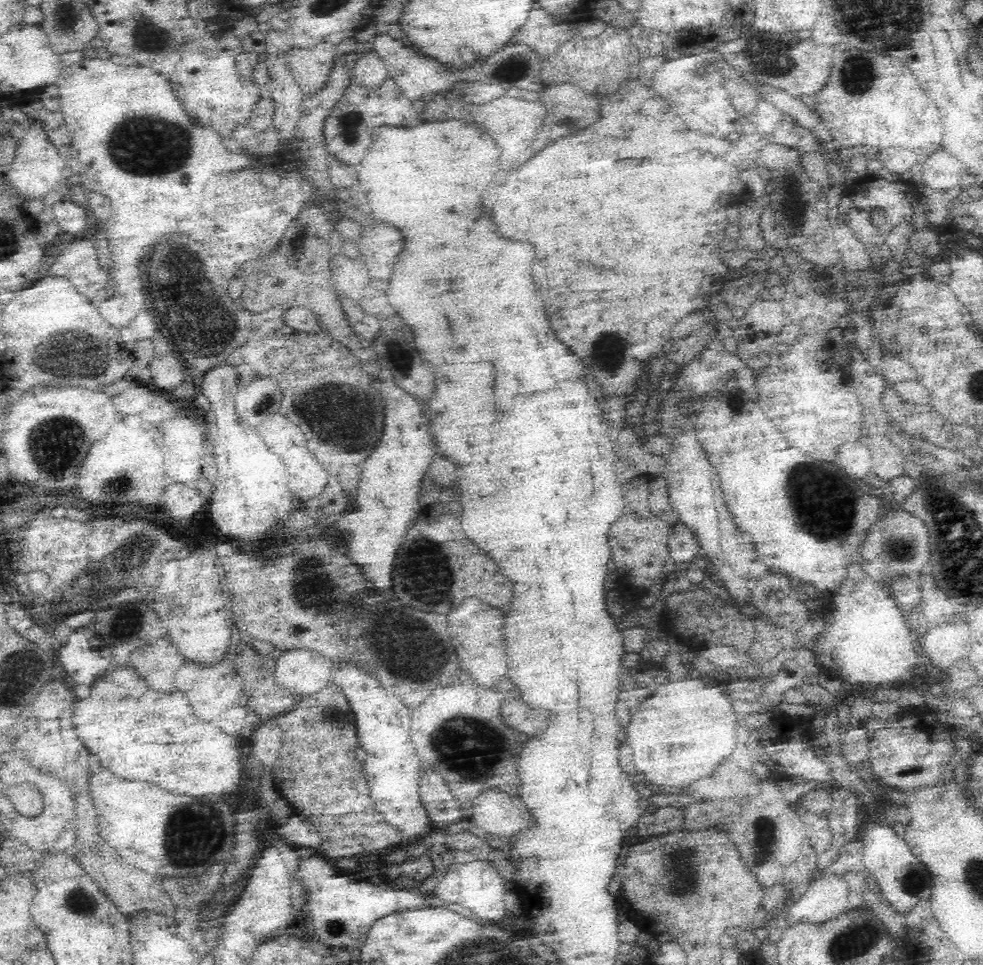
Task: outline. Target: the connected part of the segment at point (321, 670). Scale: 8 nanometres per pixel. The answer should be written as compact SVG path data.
M292 649L281 651L275 655L273 681L276 685L290 690L295 697L305 697L312 695L318 689L330 685L336 671L335 663L317 652L306 649Z

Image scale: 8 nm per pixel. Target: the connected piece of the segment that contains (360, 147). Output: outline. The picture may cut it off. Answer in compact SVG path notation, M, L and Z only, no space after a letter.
M387 79L381 88L375 90L350 82L322 127L327 156L348 167L357 165L372 142L373 130L379 126L410 126L418 114L410 112L414 104L402 95L400 88L391 79Z

